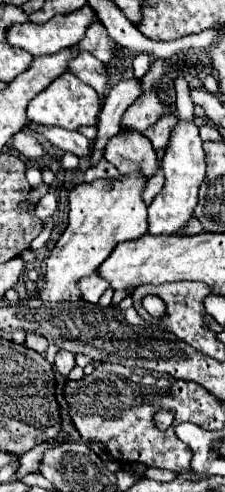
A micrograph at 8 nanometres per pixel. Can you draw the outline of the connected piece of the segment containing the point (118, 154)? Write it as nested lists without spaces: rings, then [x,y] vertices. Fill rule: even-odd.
[[[121,132],[105,146],[105,160],[111,162],[121,174],[141,172],[149,180],[157,168],[157,152],[151,150],[151,144],[145,142],[145,136],[139,132]]]

